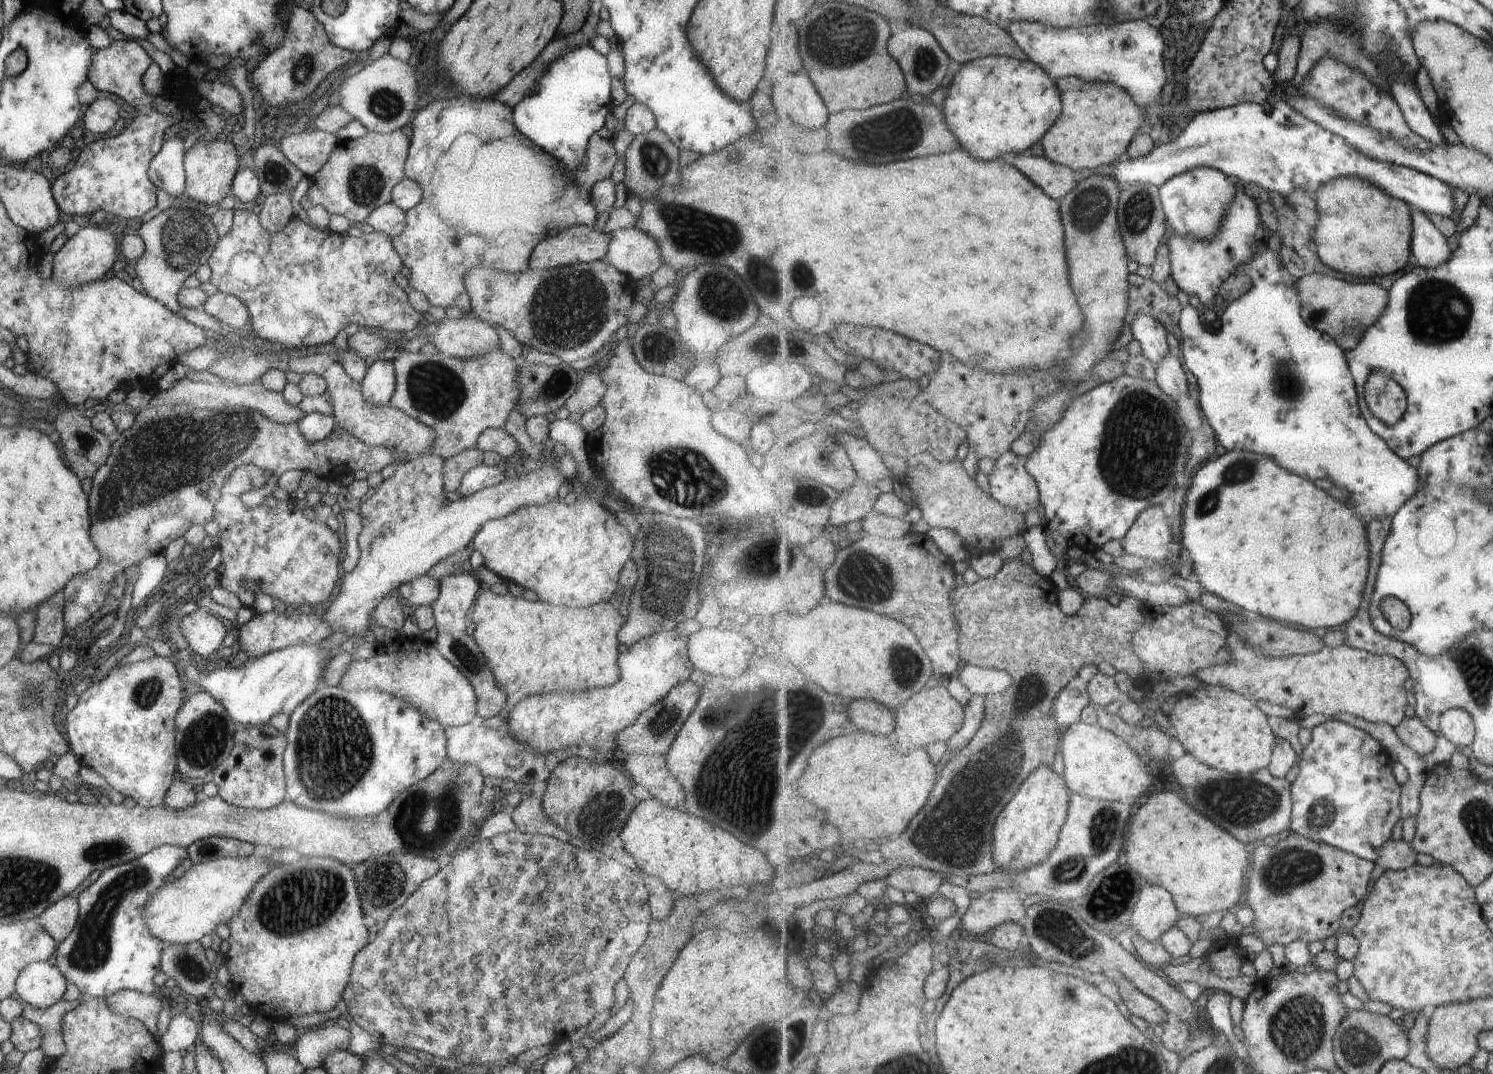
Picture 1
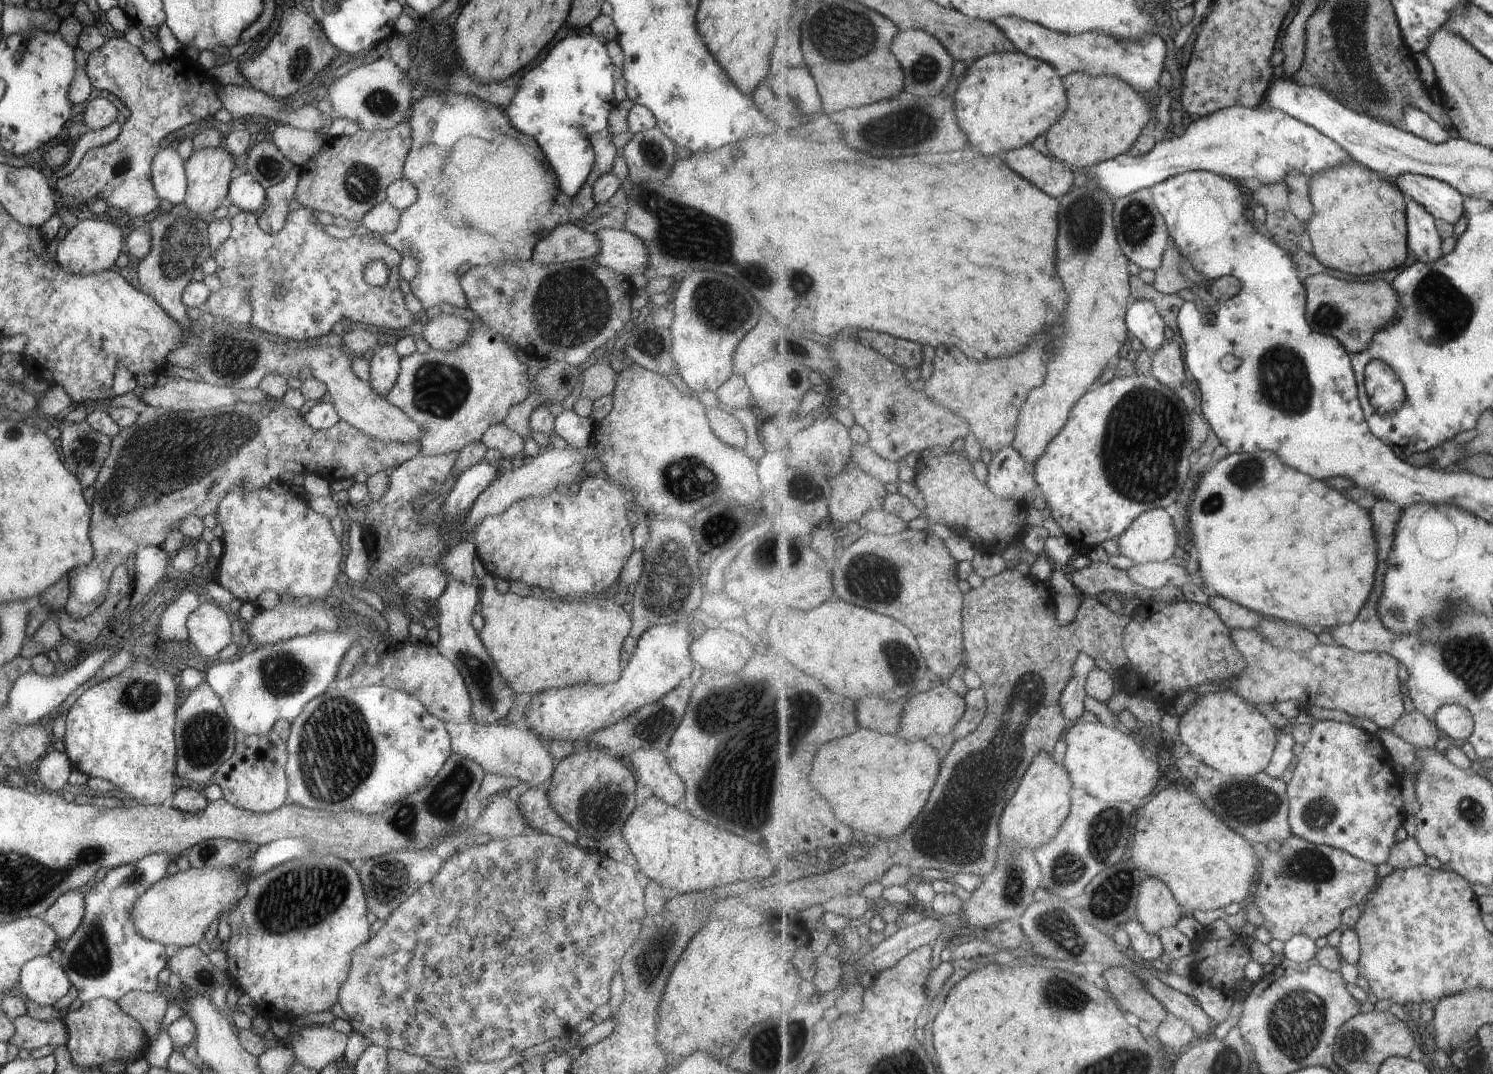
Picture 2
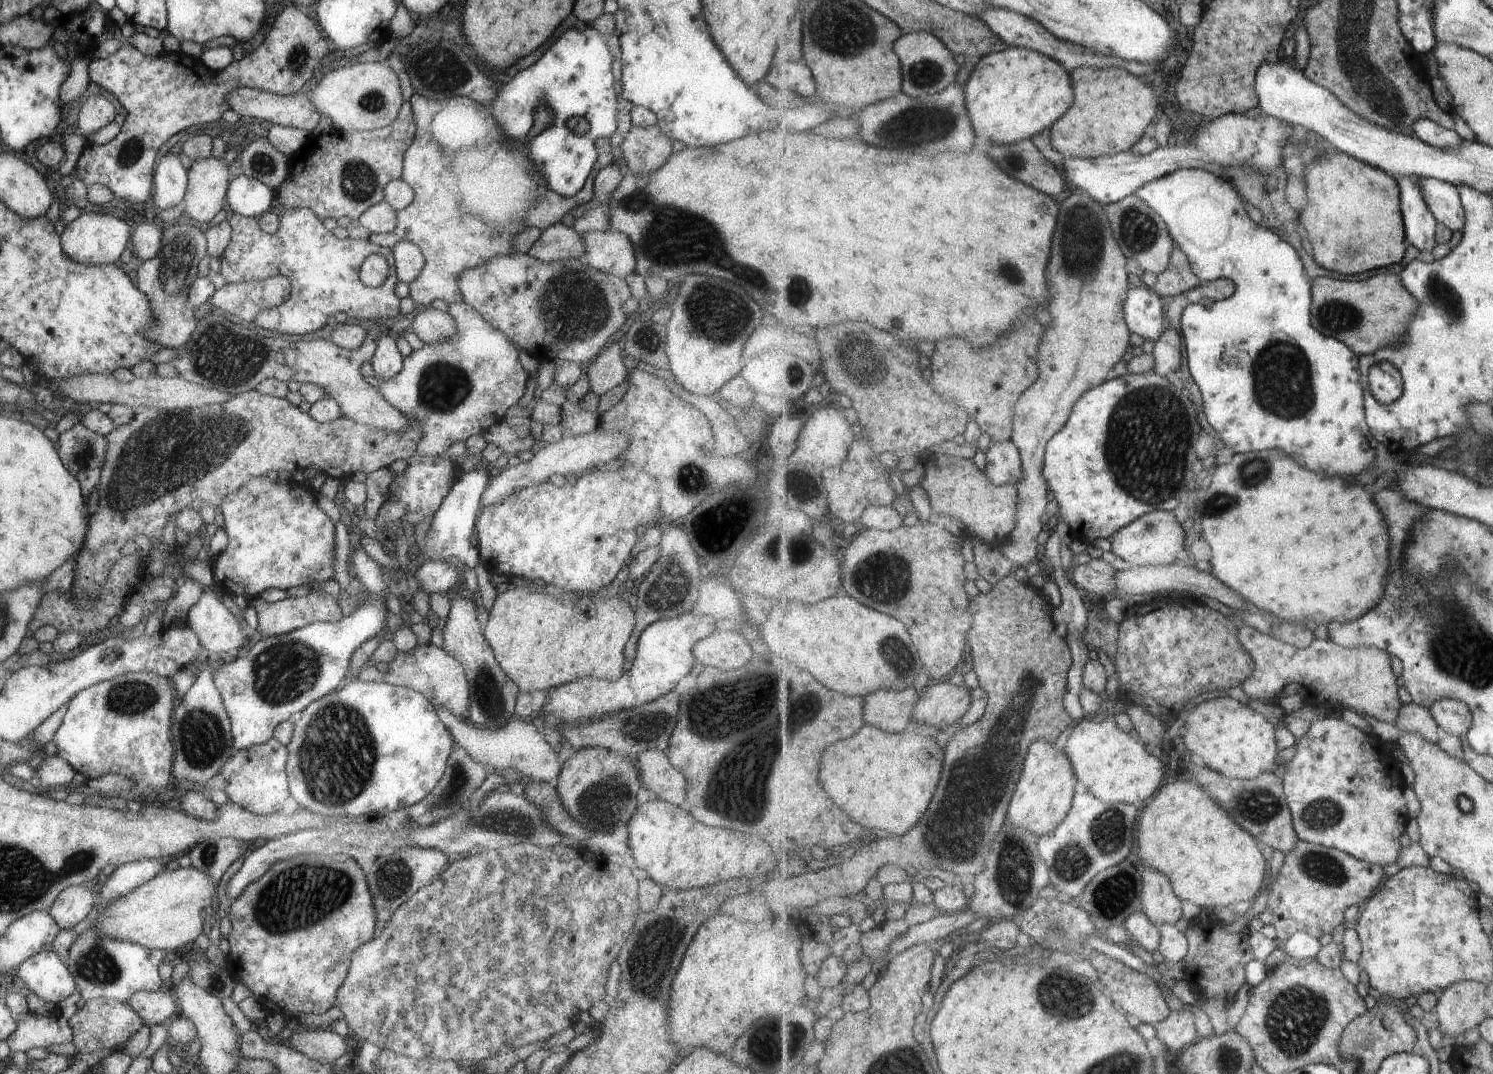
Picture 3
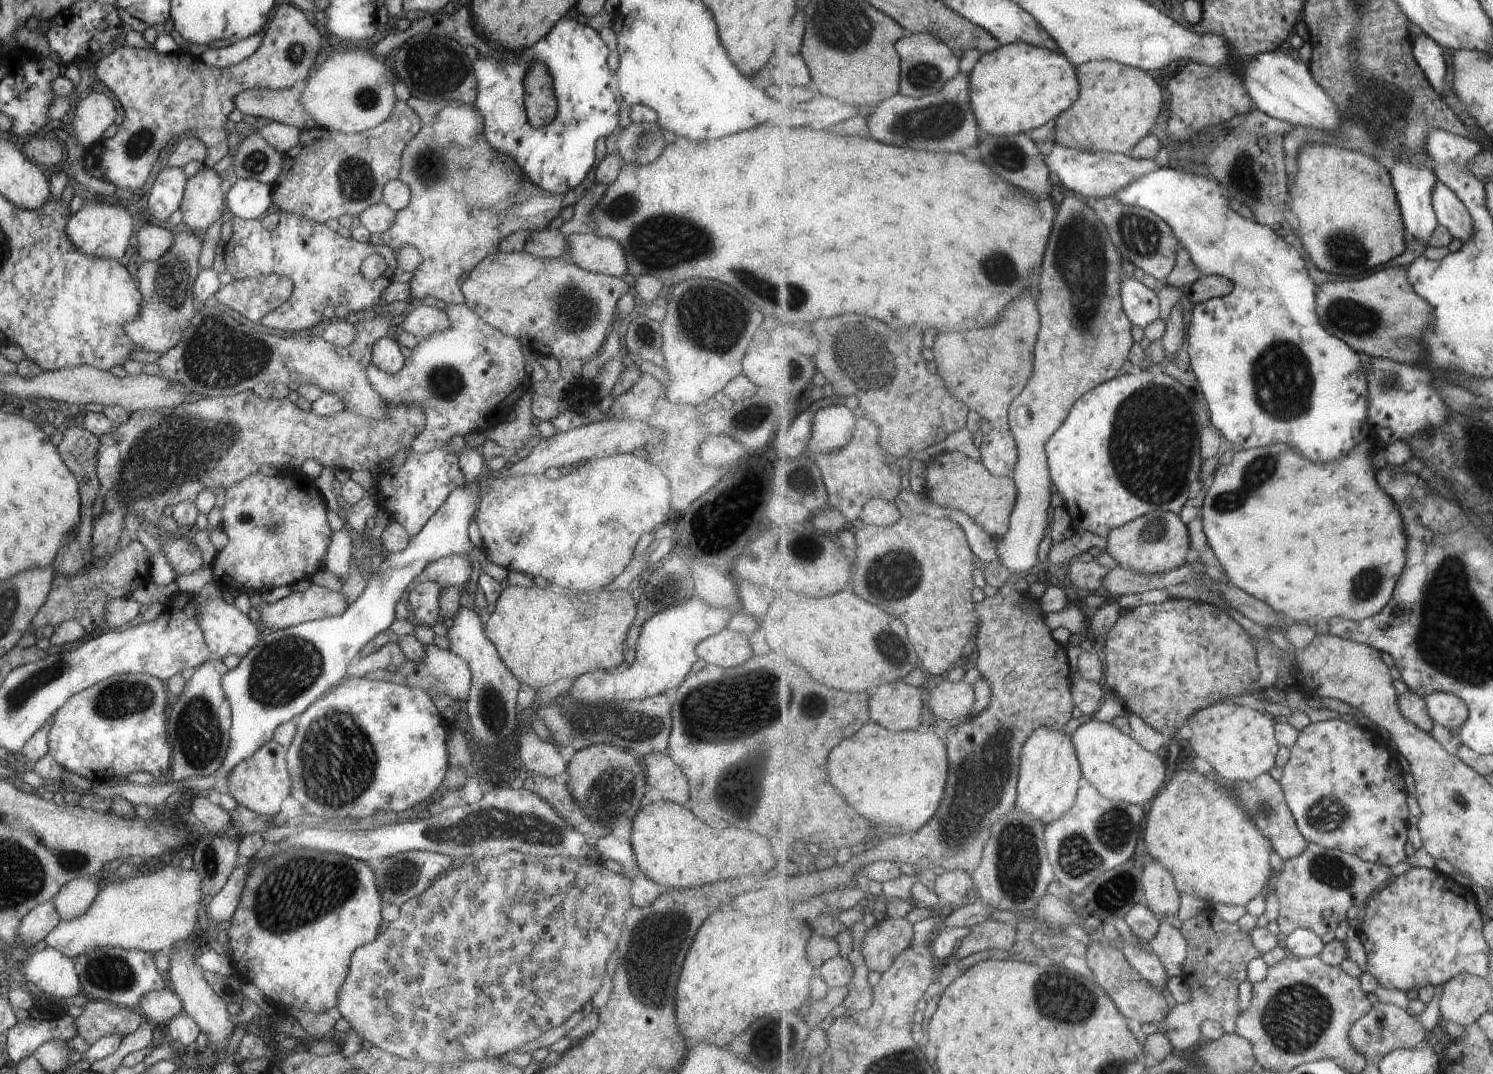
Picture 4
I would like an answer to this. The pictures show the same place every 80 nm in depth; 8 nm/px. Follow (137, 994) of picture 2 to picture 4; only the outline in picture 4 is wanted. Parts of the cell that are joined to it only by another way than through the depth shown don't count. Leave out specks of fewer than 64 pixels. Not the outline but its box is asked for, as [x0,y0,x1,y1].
[135,987,183,1025]

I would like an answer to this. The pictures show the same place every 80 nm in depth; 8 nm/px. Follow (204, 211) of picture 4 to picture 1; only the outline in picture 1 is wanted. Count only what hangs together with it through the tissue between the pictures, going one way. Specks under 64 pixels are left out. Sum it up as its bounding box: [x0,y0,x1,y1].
[183,135,240,204]

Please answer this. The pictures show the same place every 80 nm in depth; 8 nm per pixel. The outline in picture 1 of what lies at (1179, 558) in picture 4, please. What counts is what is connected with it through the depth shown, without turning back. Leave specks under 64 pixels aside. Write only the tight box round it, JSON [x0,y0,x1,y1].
[1121,505,1176,563]

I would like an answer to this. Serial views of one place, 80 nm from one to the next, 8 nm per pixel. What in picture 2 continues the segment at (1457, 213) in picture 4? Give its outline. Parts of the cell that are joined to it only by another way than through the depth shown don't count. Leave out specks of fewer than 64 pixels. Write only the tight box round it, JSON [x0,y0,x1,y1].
[1385,174,1465,224]

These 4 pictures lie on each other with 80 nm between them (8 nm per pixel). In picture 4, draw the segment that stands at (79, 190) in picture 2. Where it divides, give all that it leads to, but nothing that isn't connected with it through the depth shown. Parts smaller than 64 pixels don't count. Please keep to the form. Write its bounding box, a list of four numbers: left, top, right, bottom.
[82,3,321,192]

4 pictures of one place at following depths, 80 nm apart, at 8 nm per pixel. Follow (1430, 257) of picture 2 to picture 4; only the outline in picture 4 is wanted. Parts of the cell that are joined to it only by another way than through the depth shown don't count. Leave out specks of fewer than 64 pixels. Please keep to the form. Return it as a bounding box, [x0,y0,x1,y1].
[1391,161,1439,246]

